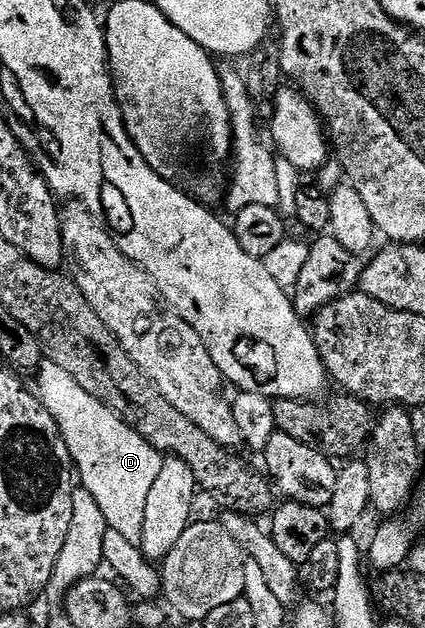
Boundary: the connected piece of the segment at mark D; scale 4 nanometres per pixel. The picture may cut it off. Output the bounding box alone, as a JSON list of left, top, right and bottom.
[36,359,163,545]

